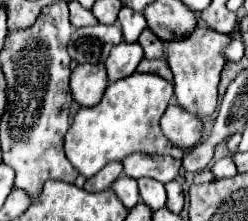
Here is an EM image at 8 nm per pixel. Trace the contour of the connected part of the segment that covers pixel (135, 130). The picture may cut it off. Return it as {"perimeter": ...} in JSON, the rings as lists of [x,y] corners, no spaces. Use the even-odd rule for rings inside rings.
{"perimeter":[[[131,74],[111,82],[97,106],[81,108],[65,136],[65,152],[71,164],[85,176],[95,176],[107,162],[123,160],[129,154],[167,154],[181,160],[183,150],[175,148],[163,136],[159,118],[173,96],[173,84],[157,74]]]}

